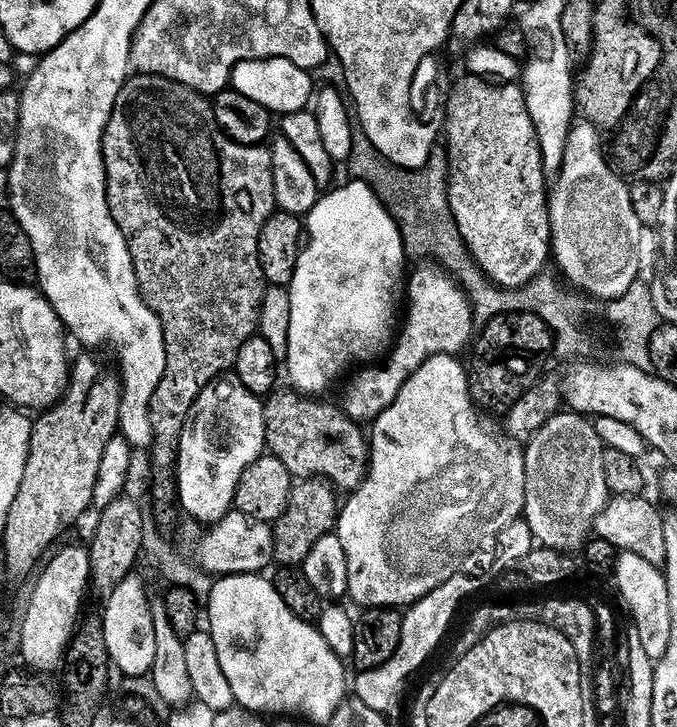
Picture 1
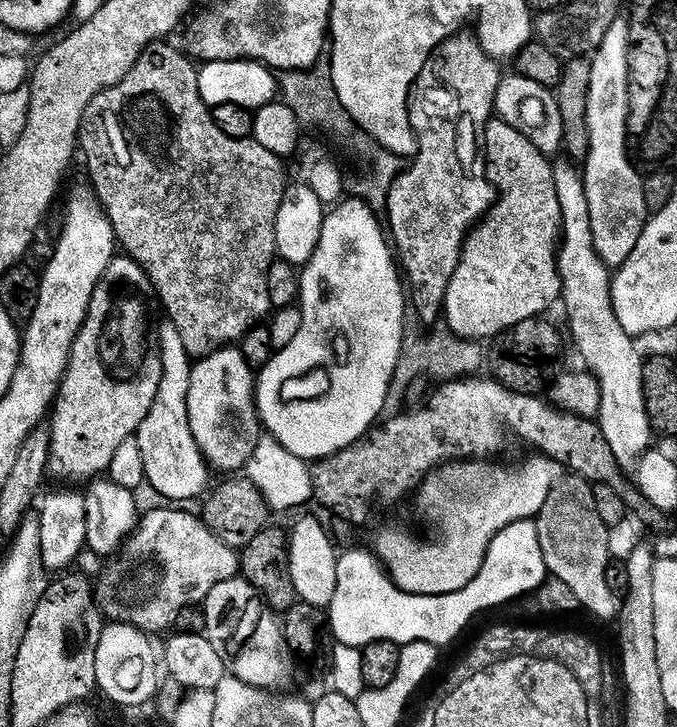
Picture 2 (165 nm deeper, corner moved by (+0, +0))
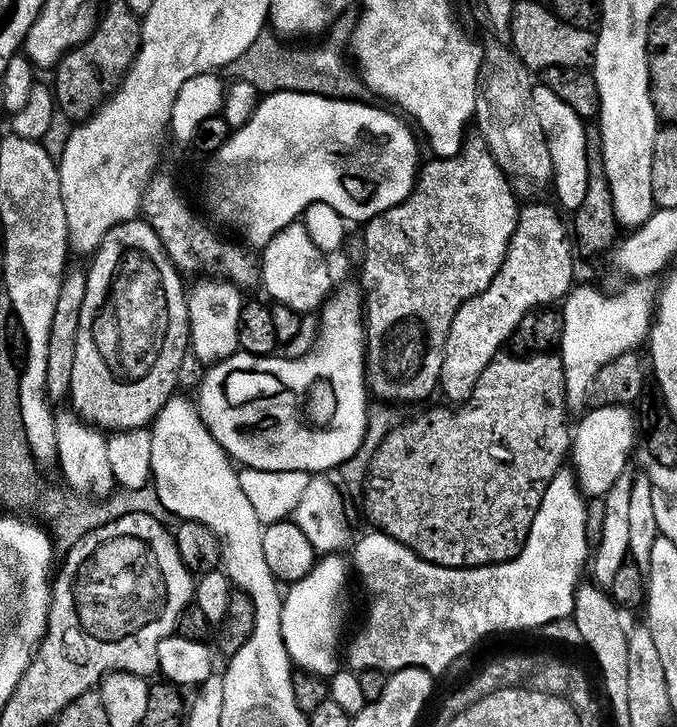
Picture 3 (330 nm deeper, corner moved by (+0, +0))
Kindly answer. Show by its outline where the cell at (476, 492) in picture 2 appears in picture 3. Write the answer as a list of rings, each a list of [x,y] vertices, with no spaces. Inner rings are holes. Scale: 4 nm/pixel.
[[[602,405],[589,407],[583,413],[585,416],[580,420],[580,433],[577,431],[574,436],[570,464],[572,460],[576,482],[585,497],[604,497],[614,482],[625,475],[628,455],[636,444],[636,420],[632,417],[632,410],[625,405]]]

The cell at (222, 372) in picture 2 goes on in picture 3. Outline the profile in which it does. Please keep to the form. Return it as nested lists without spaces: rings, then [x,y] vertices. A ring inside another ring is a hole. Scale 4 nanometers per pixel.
[[[212,278],[216,280],[200,280],[196,285],[191,285],[187,293],[188,298],[188,342],[191,355],[201,360],[201,365],[211,366],[218,360],[225,360],[228,356],[237,355],[240,348],[238,330],[240,329],[240,311],[244,305],[245,297],[240,296],[241,289],[230,280]]]

